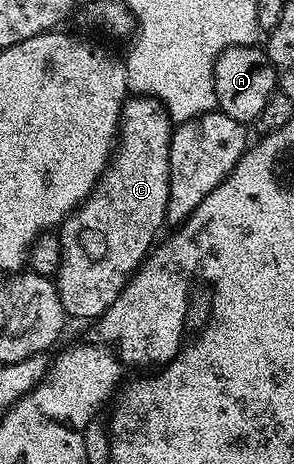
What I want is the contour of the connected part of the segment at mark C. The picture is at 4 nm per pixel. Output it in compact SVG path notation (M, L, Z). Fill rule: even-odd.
M132 96L125 101L124 109L120 112L118 141L112 151L111 158L108 160L108 166L104 169L104 174L101 176L99 182L96 183L95 190L58 227L60 243L62 244L62 264L58 268L56 275L54 275L54 281L58 296L62 300L62 308L69 319L88 318L87 320L95 320L102 317L114 304L114 300L118 300L118 296L122 292L124 285L132 279L132 275L135 274L140 263L148 257L150 251L153 249L154 243L157 241L157 239L155 240L156 233L159 232L160 225L163 227L166 222L166 208L168 207L168 197L170 196L170 156L168 155L168 145L172 143L173 129L174 123L168 116L168 110L157 98Z

